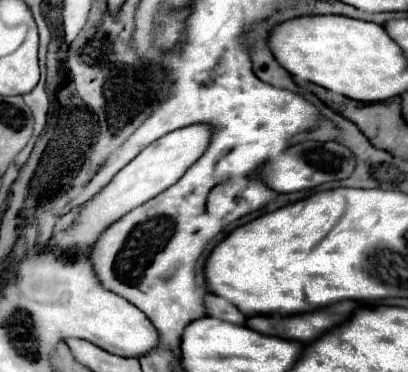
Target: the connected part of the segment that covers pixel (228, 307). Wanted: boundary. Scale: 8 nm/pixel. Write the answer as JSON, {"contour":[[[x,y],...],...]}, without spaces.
{"contour":[[[207,294],[205,306],[207,306],[207,314],[213,316],[213,318],[223,318],[225,322],[245,324],[245,316],[231,302],[227,302],[227,300],[223,300],[215,294]]]}

